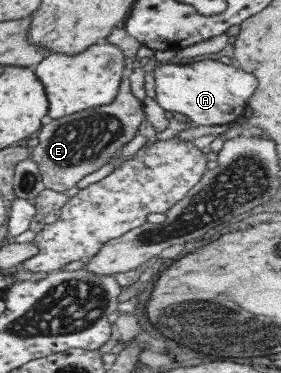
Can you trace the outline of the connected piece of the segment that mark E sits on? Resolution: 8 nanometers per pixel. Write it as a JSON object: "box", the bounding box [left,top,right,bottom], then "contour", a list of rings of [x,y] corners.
{"box":[29,74,143,192],"contour":[[[125,74],[110,103],[89,107],[42,125],[38,131],[38,143],[36,147],[29,149],[29,157],[38,168],[43,186],[57,192],[74,187],[85,175],[108,163],[116,151],[130,142],[137,134],[138,125],[143,119],[141,101],[131,94],[129,79]]]}

